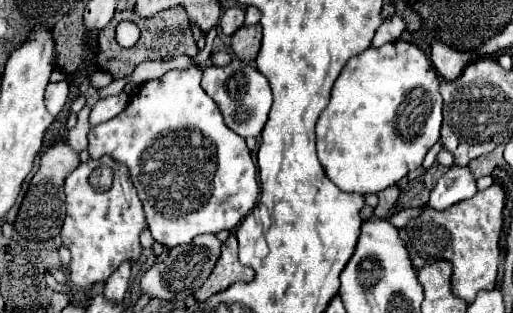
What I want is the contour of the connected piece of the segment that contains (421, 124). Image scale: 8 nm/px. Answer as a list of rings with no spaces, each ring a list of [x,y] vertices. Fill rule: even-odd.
[[[394,41],[394,43],[386,43],[382,47],[370,47],[366,49],[364,53],[352,57],[342,73],[338,75],[334,87],[332,87],[332,97],[330,97],[330,103],[328,107],[320,113],[320,119],[316,123],[316,153],[318,153],[318,161],[320,165],[324,167],[326,175],[330,177],[330,181],[346,191],[346,193],[360,193],[360,195],[366,195],[366,193],[380,193],[384,191],[386,187],[390,185],[396,185],[404,175],[408,175],[410,171],[418,169],[426,157],[426,153],[432,149],[432,145],[440,139],[440,123],[442,123],[442,97],[440,97],[440,77],[436,73],[436,69],[430,65],[430,59],[426,57],[426,53],[412,45],[412,43],[406,43],[406,41]]]

